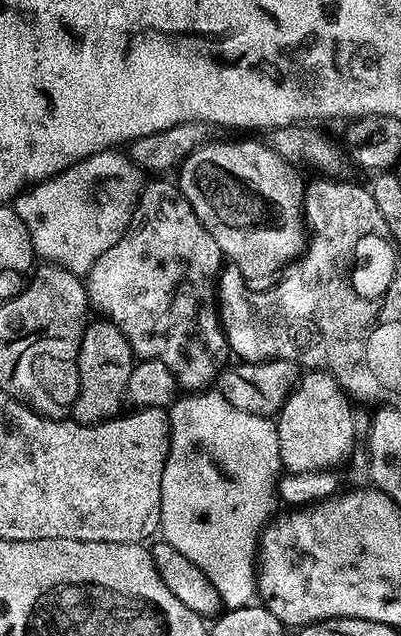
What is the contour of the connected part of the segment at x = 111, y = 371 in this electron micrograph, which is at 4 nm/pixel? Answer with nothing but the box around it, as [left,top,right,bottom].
[73,318,136,424]

